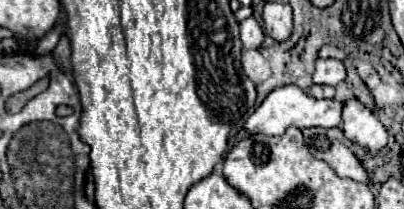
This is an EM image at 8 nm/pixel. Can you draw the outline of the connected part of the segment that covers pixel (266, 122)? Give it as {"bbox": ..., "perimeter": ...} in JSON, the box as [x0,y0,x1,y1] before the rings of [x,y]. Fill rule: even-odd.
{"bbox":[244,86,342,136],"perimeter":[[[280,86],[278,90],[272,90],[264,98],[264,102],[256,108],[256,112],[252,116],[248,116],[244,128],[248,134],[268,134],[268,136],[282,136],[290,126],[334,128],[340,124],[340,112],[342,112],[342,102],[316,100],[316,98],[308,96],[306,92],[298,90],[298,86]]]}

